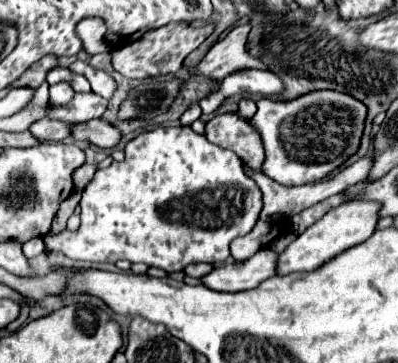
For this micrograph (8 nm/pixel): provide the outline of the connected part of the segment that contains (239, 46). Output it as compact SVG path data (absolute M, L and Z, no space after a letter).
M250 24L235 26L223 40L219 40L203 58L203 62L197 66L197 72L205 78L221 82L227 74L247 70L247 68L259 68L267 70L267 66L253 58L246 49L246 42L250 32Z

